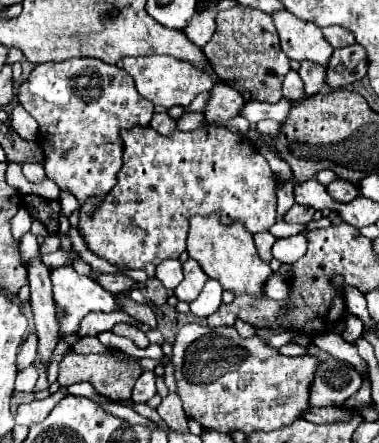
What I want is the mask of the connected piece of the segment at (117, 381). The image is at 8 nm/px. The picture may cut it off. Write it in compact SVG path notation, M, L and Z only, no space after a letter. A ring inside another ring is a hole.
M69 352L59 362L59 380L57 382L61 386L69 386L75 382L91 382L99 394L103 394L111 400L127 400L131 396L131 390L135 386L135 380L139 378L139 374L141 374L141 368L137 362L125 362L115 356Z

